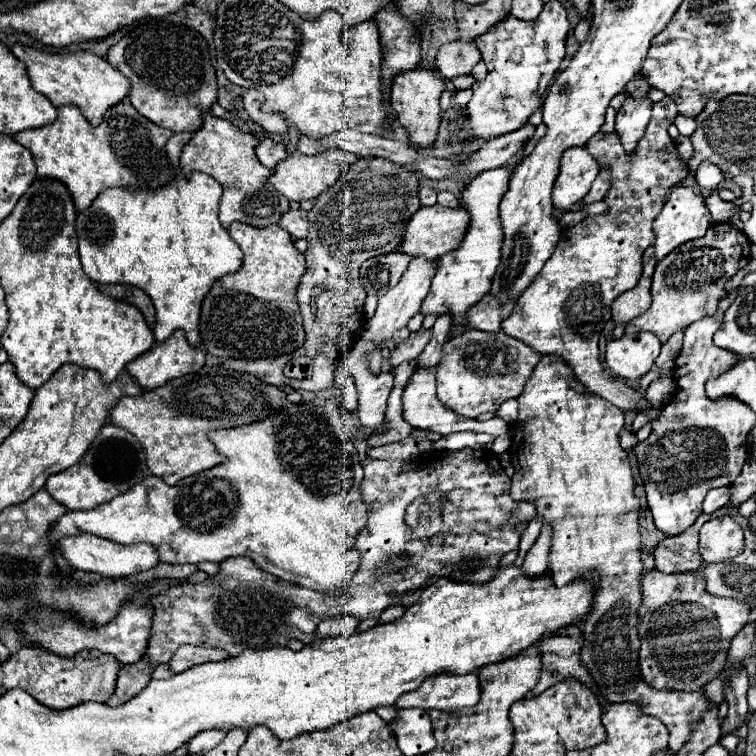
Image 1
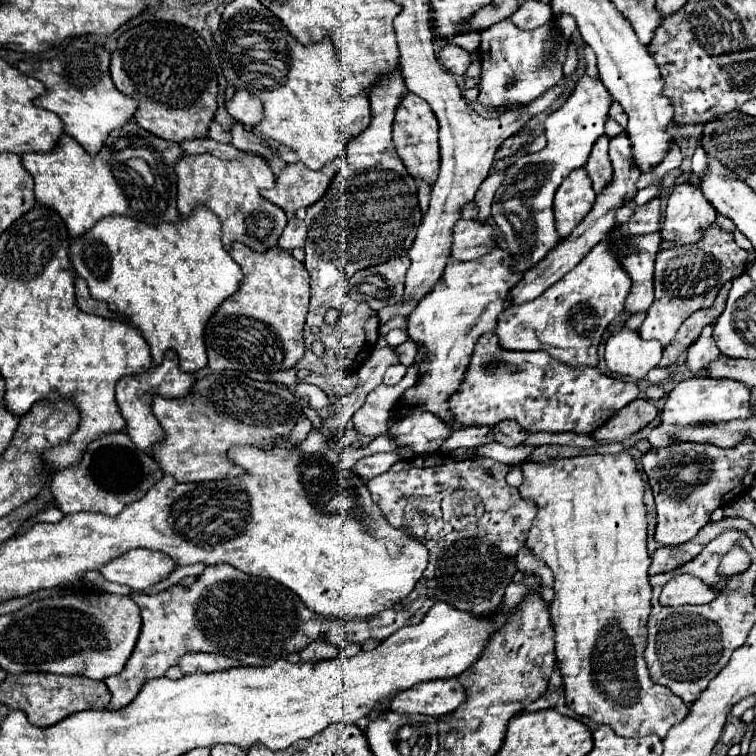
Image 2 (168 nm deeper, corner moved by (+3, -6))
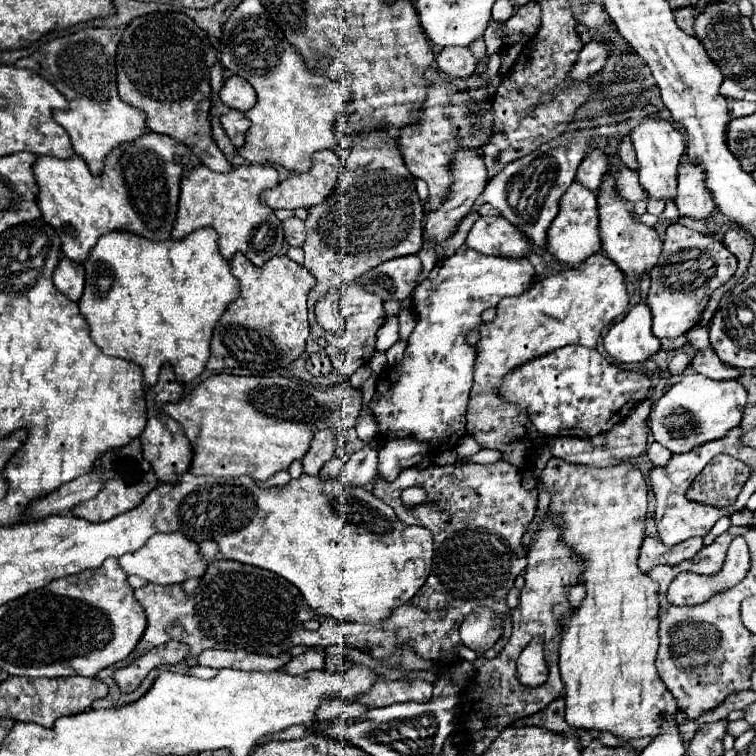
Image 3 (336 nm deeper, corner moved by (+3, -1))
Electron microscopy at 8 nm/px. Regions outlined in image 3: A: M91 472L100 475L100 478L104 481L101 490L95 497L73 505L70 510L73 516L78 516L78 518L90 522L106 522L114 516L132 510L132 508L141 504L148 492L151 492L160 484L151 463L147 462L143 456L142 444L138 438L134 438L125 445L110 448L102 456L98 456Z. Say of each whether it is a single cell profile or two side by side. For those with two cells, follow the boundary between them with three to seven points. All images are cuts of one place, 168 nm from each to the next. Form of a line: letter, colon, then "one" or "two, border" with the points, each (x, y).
A: one

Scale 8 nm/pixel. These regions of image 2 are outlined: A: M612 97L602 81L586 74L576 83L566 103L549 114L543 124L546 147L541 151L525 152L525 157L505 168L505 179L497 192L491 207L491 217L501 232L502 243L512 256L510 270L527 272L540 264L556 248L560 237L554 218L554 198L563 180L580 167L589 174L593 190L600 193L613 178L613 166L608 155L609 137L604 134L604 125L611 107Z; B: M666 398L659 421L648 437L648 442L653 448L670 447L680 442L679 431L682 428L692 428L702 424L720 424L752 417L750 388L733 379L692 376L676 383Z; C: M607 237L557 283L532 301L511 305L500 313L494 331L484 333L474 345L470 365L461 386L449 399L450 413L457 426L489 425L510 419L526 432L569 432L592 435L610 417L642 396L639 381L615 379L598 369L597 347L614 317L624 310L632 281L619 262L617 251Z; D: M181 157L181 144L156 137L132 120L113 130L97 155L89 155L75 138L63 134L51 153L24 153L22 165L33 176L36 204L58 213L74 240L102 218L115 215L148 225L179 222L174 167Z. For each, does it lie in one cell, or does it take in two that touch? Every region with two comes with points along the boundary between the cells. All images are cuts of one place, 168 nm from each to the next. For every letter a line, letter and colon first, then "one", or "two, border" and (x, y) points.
A: two, border (604, 134), (592, 145), (584, 166)
B: one
C: two, border (494, 331), (498, 343), (505, 349), (545, 350), (567, 364), (596, 367)
D: one

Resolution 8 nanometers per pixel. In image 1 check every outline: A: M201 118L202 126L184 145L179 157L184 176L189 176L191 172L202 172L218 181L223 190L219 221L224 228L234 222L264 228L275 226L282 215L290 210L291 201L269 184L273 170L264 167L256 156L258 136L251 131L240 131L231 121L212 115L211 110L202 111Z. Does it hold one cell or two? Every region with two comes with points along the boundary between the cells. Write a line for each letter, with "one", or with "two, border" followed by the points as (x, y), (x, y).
A: one

